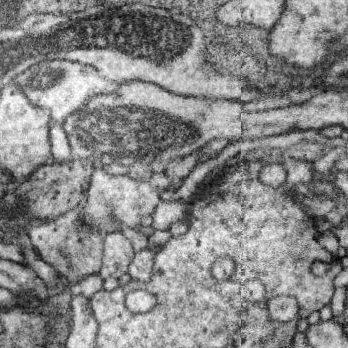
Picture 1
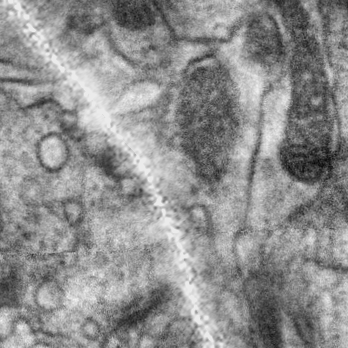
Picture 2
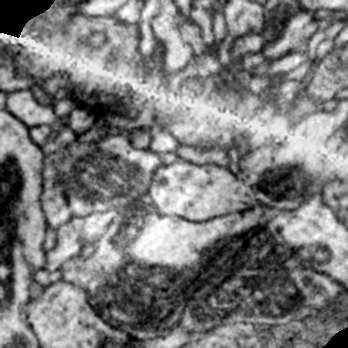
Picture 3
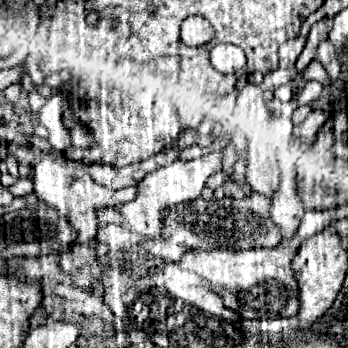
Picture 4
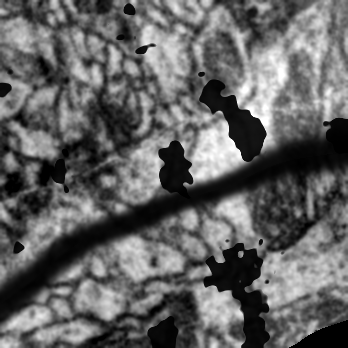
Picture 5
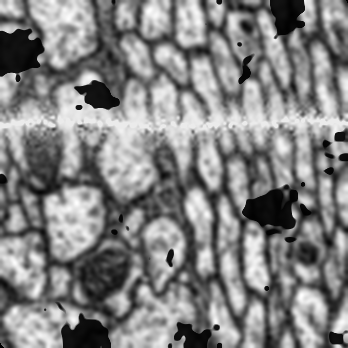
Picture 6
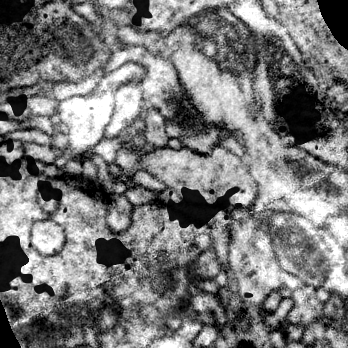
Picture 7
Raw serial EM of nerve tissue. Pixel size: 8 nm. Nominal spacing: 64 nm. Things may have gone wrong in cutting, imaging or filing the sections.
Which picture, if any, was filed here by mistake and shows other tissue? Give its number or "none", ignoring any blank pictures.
6

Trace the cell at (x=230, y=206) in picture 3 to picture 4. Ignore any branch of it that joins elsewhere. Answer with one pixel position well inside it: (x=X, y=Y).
(x=181, y=180)

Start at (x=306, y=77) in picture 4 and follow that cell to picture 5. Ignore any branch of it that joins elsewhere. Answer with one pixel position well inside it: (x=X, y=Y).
(x=62, y=307)

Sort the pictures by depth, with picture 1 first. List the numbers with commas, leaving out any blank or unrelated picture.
1, 2, 4, 7, 5, 3

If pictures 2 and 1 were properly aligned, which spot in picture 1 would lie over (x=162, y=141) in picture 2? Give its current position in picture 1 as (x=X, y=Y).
(x=147, y=178)

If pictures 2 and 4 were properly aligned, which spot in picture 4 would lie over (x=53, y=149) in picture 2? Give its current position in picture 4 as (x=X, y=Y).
(x=231, y=59)

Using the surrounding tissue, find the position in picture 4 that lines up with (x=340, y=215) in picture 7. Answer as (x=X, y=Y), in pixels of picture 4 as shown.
(x=45, y=279)

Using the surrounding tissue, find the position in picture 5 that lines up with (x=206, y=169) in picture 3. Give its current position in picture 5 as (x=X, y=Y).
(x=197, y=152)

